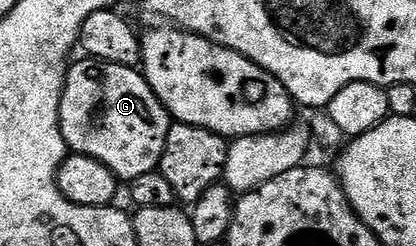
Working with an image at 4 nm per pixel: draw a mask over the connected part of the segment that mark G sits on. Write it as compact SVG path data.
M87 56L81 59L81 62L73 61L69 65L68 78L64 82L60 101L60 127L64 143L68 145L71 153L85 154L106 164L116 174L117 179L130 184L138 176L146 176L146 172L159 167L160 157L166 148L166 136L174 119L160 103L139 69L110 64Z

